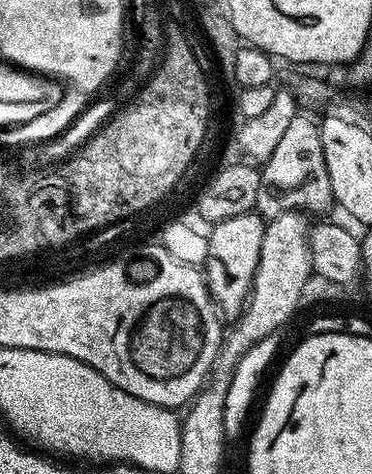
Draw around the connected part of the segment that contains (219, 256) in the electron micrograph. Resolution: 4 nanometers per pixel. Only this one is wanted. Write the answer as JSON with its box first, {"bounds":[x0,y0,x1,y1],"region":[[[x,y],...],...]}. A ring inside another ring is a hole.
{"bounds":[203,211,266,319],"region":[[[254,211],[235,215],[226,221],[218,221],[210,228],[213,230],[208,230],[209,255],[212,263],[206,264],[203,269],[205,286],[217,302],[218,310],[226,318],[236,319],[241,316],[241,310],[245,308],[245,302],[249,299],[249,292],[253,290],[266,224],[266,218]],[[214,263],[217,265],[213,265]]]}

